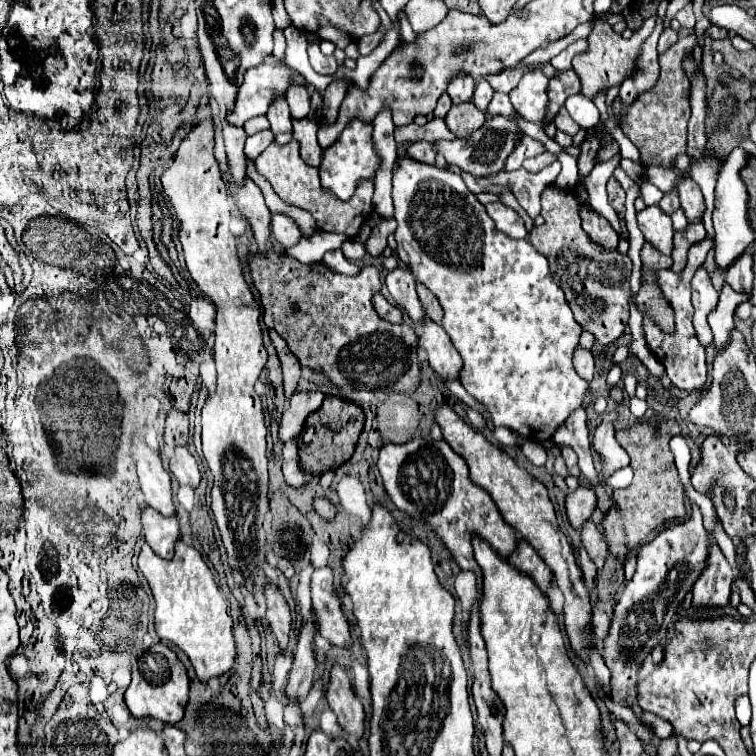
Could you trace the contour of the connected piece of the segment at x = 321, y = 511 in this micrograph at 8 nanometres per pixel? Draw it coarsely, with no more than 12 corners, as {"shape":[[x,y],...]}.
{"shape":[[315,498],[313,508],[327,522],[337,514],[335,504],[327,498]]}

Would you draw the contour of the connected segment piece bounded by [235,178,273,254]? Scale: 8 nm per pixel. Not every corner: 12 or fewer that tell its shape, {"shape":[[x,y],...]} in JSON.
{"shape":[[251,178],[235,186],[237,206],[251,224],[259,252],[271,244],[271,212]]}

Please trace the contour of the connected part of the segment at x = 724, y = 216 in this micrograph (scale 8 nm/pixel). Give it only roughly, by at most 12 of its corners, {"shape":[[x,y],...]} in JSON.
{"shape":[[743,148],[725,158],[715,188],[715,260],[727,270],[753,244]]}

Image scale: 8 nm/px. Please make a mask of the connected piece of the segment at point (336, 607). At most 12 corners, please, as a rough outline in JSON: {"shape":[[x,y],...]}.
{"shape":[[331,566],[313,572],[311,598],[319,634],[351,648],[349,620]]}

